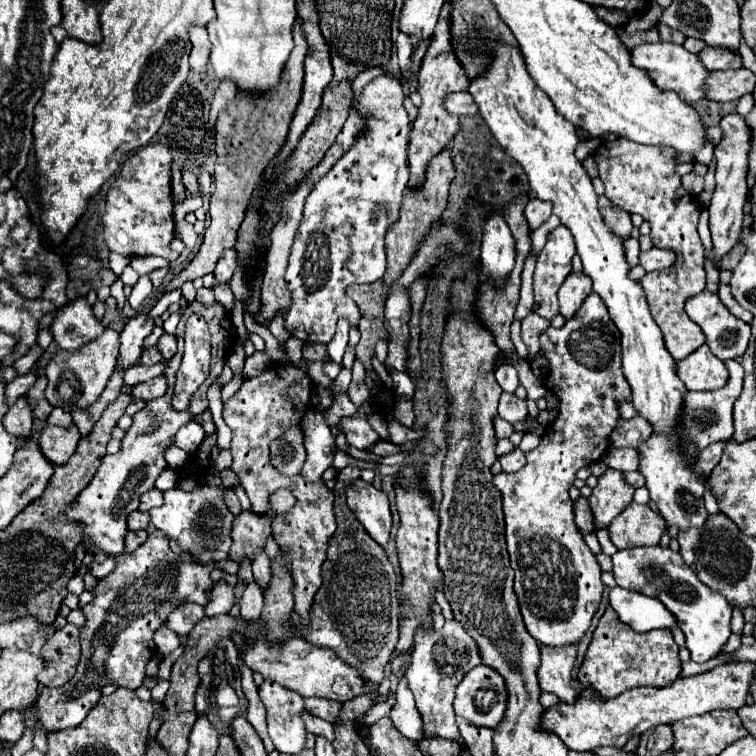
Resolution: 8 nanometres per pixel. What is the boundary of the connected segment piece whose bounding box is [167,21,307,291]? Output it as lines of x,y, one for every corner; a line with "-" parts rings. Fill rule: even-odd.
299,21
293,25
293,37
295,37
295,49
283,69
281,85
265,95
249,97
237,93
237,97
227,105
227,109
217,119
217,163
215,163
215,193
211,195
211,225
205,231
205,239
201,243
199,253
195,259
171,281
167,291
181,287
185,281
193,281
197,277
207,275
215,269
223,249
233,247
237,241
239,225
245,217
245,211
251,203
251,193
259,181
259,175
265,171
269,161
279,153
281,145
285,143
289,123
293,119
295,107
301,97
303,87
303,57
307,51
305,37
301,33

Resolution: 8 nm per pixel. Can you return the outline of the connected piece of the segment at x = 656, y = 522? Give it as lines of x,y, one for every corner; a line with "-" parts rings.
635,501
609,525
609,537
617,549
659,545
665,531
665,519
649,505
639,505

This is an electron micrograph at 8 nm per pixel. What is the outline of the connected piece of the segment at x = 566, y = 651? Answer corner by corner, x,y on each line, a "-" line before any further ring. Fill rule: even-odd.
541,645
541,667
537,671
539,685
543,691
555,693
563,703
575,703
579,693
573,689
573,665
575,665
575,647
553,649

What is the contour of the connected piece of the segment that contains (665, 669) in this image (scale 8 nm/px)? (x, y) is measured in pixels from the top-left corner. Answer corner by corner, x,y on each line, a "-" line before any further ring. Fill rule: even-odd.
607,607
597,629
593,631
593,641
585,653
583,665
579,669
579,681
583,687
593,687
601,697
611,699
627,689
635,687
667,687
681,673
679,647
673,641
671,629
657,629
649,633
635,633
629,625
619,621
617,613

